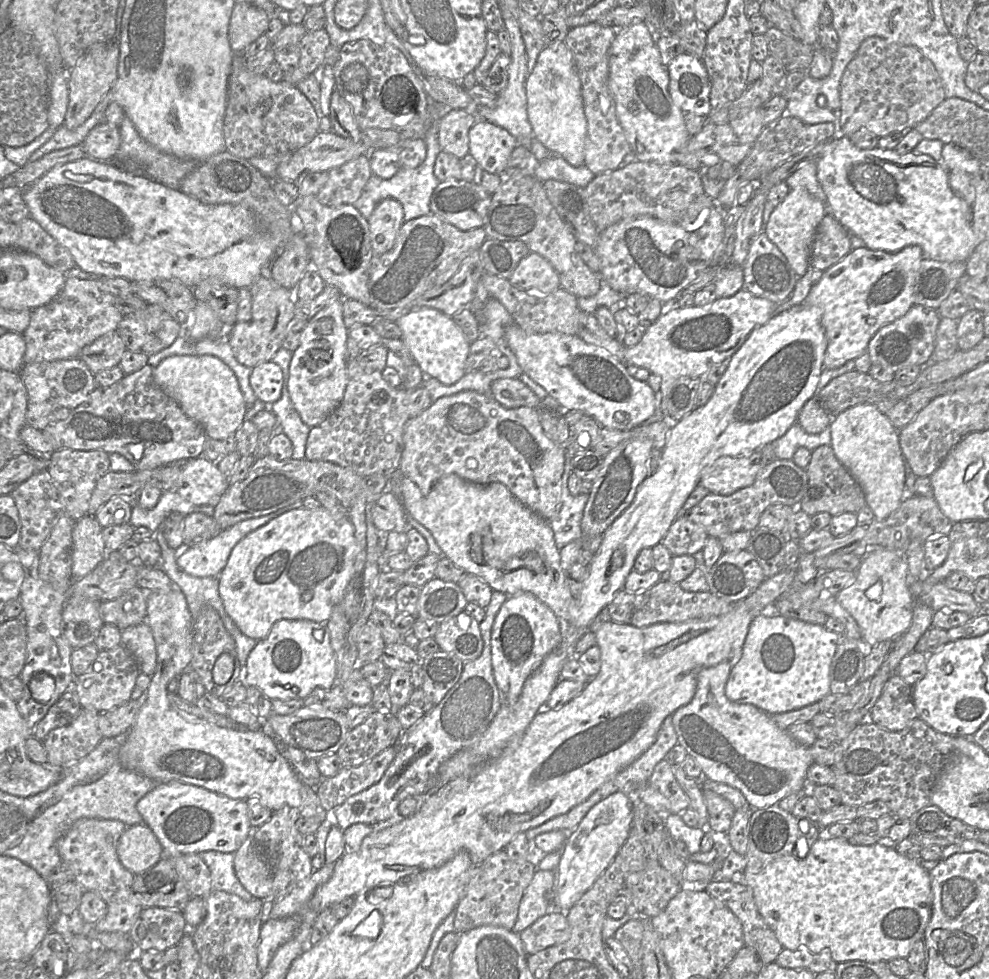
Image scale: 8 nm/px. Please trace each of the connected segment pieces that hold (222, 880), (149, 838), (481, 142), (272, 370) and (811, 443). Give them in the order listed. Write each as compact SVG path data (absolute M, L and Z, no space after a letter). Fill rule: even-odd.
M205 851L198 854L208 866L214 891L235 894L245 901L256 899L240 883L234 871L234 853Z
M145 824L127 827L118 840L122 865L134 875L153 867L165 855L153 831Z
M479 119L470 128L468 138L469 153L476 165L503 176L511 153L518 145L517 139L506 129Z
M261 362L252 368L250 385L257 399L274 403L281 397L283 376L281 367L272 362Z
M795 422L788 431L771 443L775 458L792 459L799 447L805 447L810 451L821 445L831 444L831 432L829 426L818 434L807 433L798 422Z

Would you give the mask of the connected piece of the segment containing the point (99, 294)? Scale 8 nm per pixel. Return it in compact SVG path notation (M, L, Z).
M66 277L60 293L51 302L31 310L30 323L22 333L26 345L24 364L79 357L85 346L109 332L117 331L123 317L116 307L116 297L99 287L97 277L88 280Z

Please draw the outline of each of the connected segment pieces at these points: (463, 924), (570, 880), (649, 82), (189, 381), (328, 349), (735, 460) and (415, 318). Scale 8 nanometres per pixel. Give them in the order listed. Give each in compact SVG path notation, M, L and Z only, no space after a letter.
M506 850L498 851L480 865L476 865L474 875L455 909L455 931L464 933L485 925L513 930L520 901L537 870L527 859L524 861L510 859Z
M616 792L594 805L576 828L568 833L556 869L554 909L567 912L607 869L629 836L633 815L629 796Z
M645 23L625 28L616 35L609 51L609 89L615 101L617 118L631 151L638 161L674 164L678 153L689 141L684 113L669 92L669 72L661 62L656 35Z
M174 355L163 359L153 371L156 384L198 422L208 438L223 440L244 422L247 406L234 372L216 356Z
M337 299L316 313L306 324L299 346L292 352L289 365L288 392L302 421L309 427L321 424L341 403L348 384L346 341L348 329L343 321L343 299Z
M759 450L750 455L721 457L701 471L699 485L715 494L730 495L752 485L768 462Z
M424 307L402 316L396 323L402 331L403 342L426 377L452 385L465 375L471 343L452 317L437 309Z

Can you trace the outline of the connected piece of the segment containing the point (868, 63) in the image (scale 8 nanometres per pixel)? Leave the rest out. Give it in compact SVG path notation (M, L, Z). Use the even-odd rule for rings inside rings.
M872 36L861 43L842 76L837 135L848 137L860 130L867 130L876 137L883 137L894 132L905 133L924 121L945 99L942 81L936 68L917 47L900 45Z

